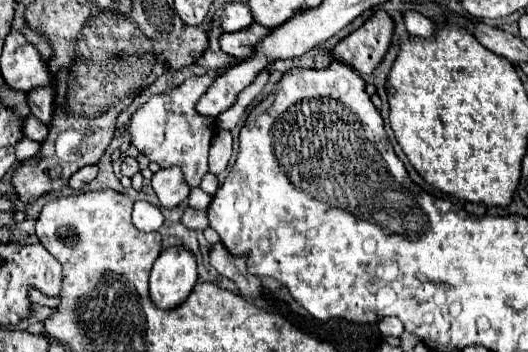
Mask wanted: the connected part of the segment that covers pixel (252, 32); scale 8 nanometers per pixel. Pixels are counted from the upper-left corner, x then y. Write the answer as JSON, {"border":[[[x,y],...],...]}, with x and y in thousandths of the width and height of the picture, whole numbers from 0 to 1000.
{"border":[[[473,68],[462,85],[451,85],[443,97],[420,97],[417,108],[417,131],[424,148],[451,159],[451,165],[466,165],[477,159],[477,148],[485,148],[485,125],[492,114],[500,114],[508,97],[515,97],[519,80],[496,80],[492,68]]]}

